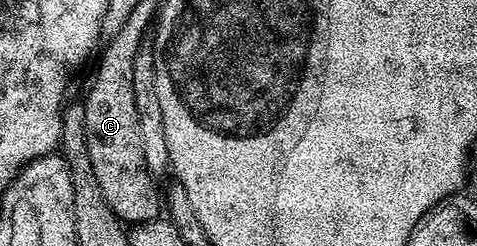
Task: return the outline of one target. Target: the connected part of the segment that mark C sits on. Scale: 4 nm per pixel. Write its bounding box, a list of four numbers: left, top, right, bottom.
[84,16,160,224]

